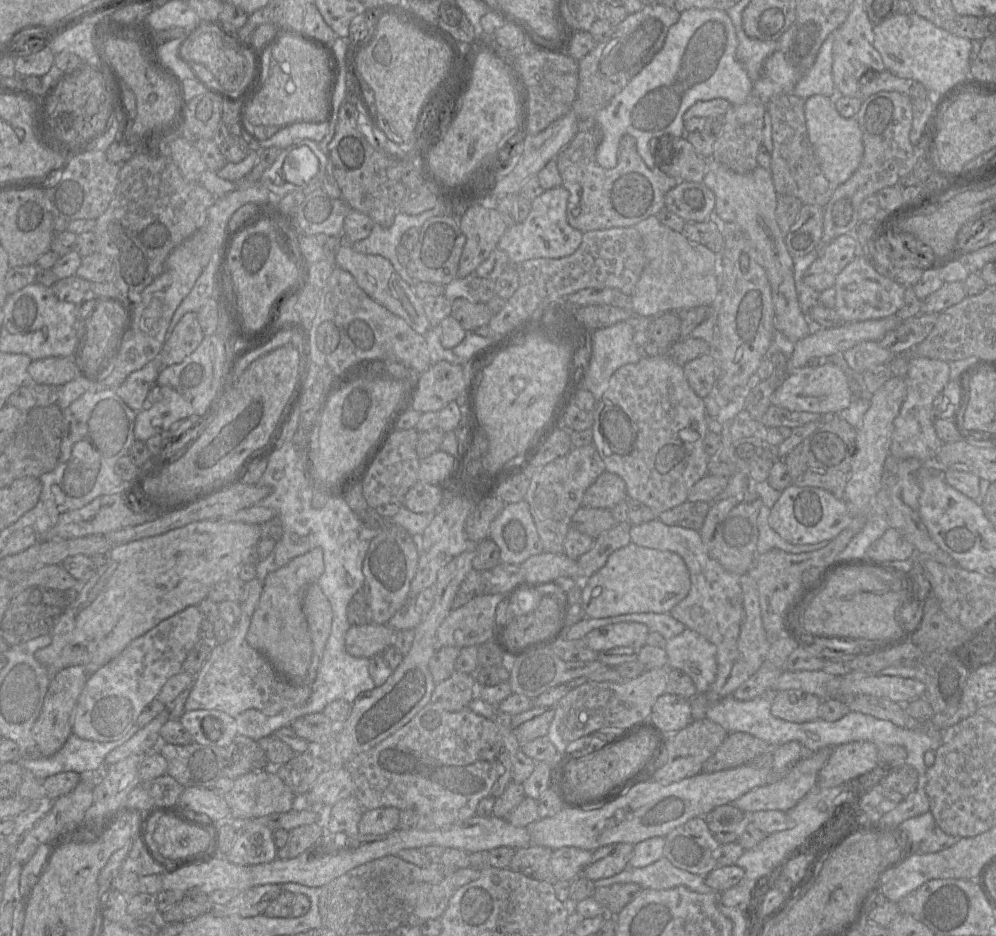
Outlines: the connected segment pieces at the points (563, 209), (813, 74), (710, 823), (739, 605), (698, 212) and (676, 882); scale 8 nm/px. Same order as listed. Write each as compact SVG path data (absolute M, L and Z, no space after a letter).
M563 186L544 190L531 201L531 210L525 221L506 229L497 243L497 248L507 254L511 266L531 259L566 258L578 249L583 233L571 227L567 221L568 199L569 192Z
M831 34L821 45L813 66L802 75L789 94L805 100L813 95L823 95L828 98L838 96L832 76L832 46Z
M725 804L713 809L704 819L713 838L724 845L737 842L750 821L750 814L734 805Z
M657 518L630 528L631 542L645 548L660 551L670 551L678 554L685 562L689 573L691 587L687 596L670 610L670 615L681 622L687 629L696 631L717 648L717 672L713 683L704 693L697 693L690 699L693 720L706 718L706 712L712 704L730 696L744 682L746 682L766 661L770 649L770 639L763 627L761 609L758 597L758 587L754 579L748 574L735 574L724 569L713 559L705 547L701 534L697 530L678 526L668 526Z
M679 182L664 196L664 208L686 223L714 217L715 195L703 183Z
M665 857L646 867L627 867L612 877L594 881L596 888L625 883L635 883L643 889L666 890L677 886L685 886L701 894L717 892L705 884L704 876L676 868Z

